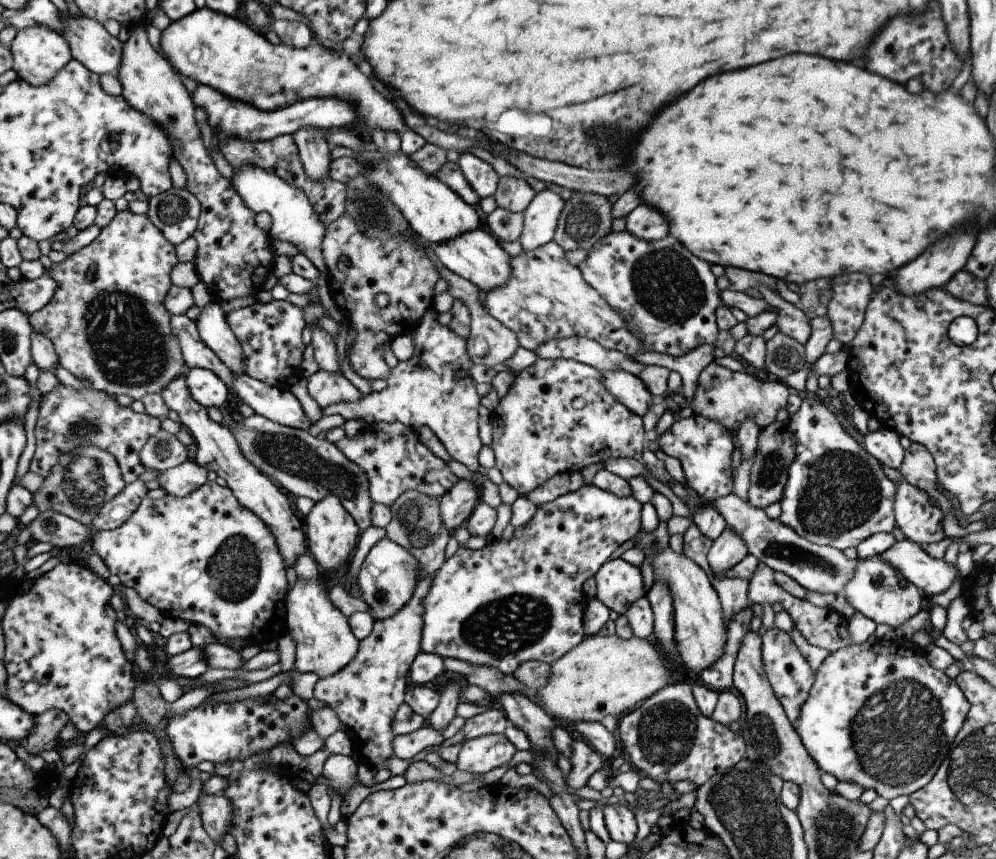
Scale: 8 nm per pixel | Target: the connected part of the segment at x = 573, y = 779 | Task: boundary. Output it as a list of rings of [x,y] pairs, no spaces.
[[[583,739],[573,740],[570,762],[572,768],[566,782],[575,790],[586,786],[590,776],[607,765],[607,759]]]

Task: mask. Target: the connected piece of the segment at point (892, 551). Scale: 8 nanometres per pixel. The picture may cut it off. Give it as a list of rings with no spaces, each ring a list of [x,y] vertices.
[[[908,539],[896,541],[879,557],[927,595],[943,593],[960,575],[956,565],[931,558],[921,545]]]

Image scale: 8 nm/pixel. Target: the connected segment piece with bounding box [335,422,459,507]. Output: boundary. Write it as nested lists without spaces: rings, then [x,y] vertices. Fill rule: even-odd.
[[[400,422],[373,424],[352,438],[345,436],[336,442],[335,446],[348,460],[356,462],[366,472],[373,503],[390,507],[398,496],[410,490],[422,492],[440,501],[440,498],[444,497],[444,494],[447,494],[459,480],[444,460],[434,456],[420,442],[416,429]]]

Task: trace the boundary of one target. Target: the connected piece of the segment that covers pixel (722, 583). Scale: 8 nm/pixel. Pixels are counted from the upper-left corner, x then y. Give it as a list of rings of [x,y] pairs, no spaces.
[[[712,578],[712,586],[716,589],[723,608],[725,621],[728,622],[733,614],[740,612],[749,604],[750,579],[716,579]]]

